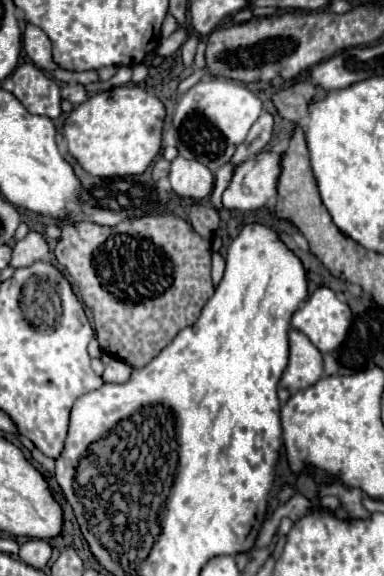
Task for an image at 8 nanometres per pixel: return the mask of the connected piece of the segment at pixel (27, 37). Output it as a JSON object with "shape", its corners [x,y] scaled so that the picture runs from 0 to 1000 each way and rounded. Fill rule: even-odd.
{"shape":[[[70,42],[65,56],[60,56],[60,83],[70,90],[70,97],[112,122],[138,122],[143,111],[133,104],[133,69],[122,66],[122,59],[91,45],[91,42]]]}

